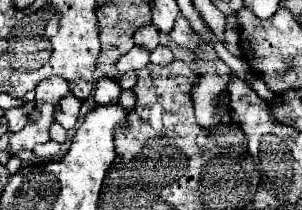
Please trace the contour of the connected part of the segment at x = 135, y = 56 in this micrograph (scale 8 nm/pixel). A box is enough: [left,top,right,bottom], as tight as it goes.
[115,46,149,80]

